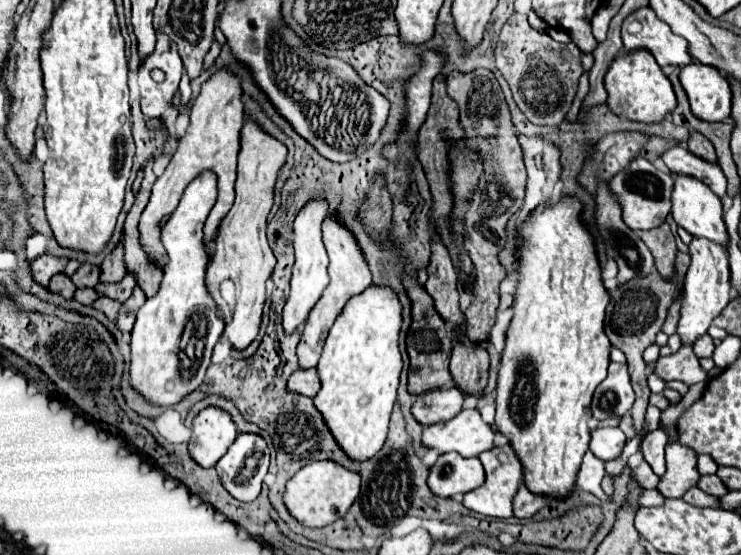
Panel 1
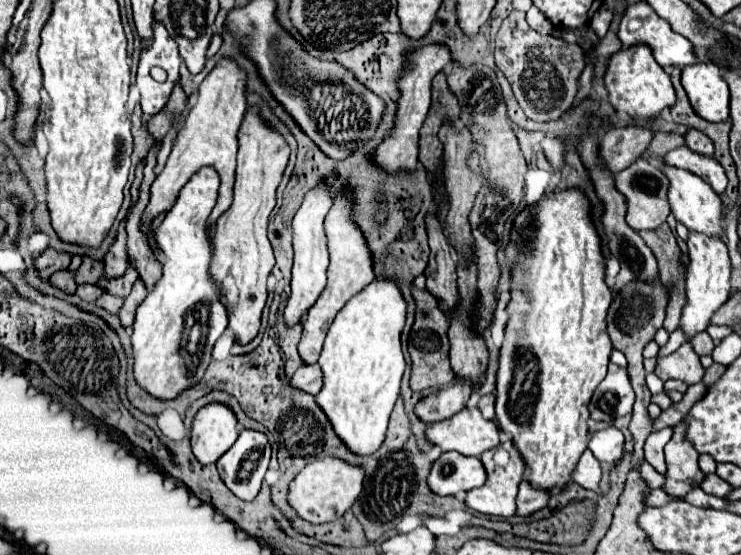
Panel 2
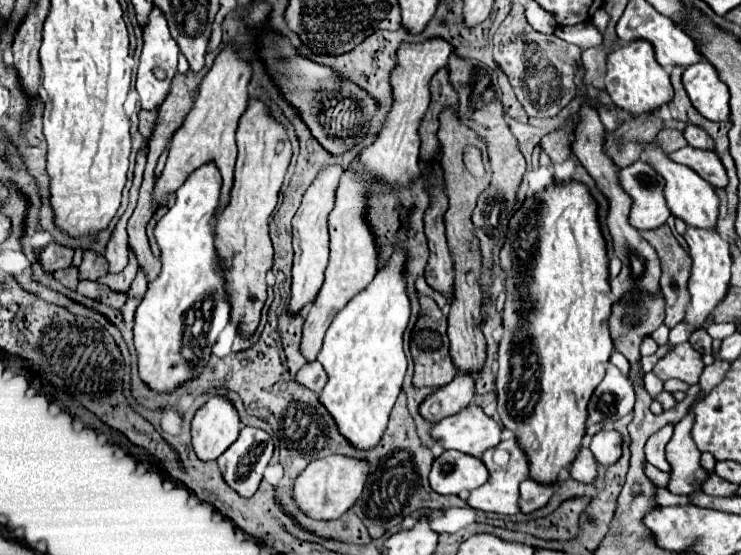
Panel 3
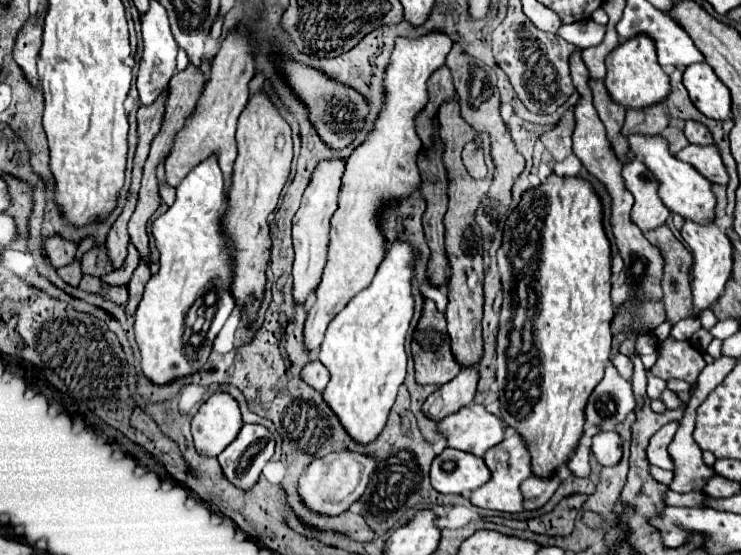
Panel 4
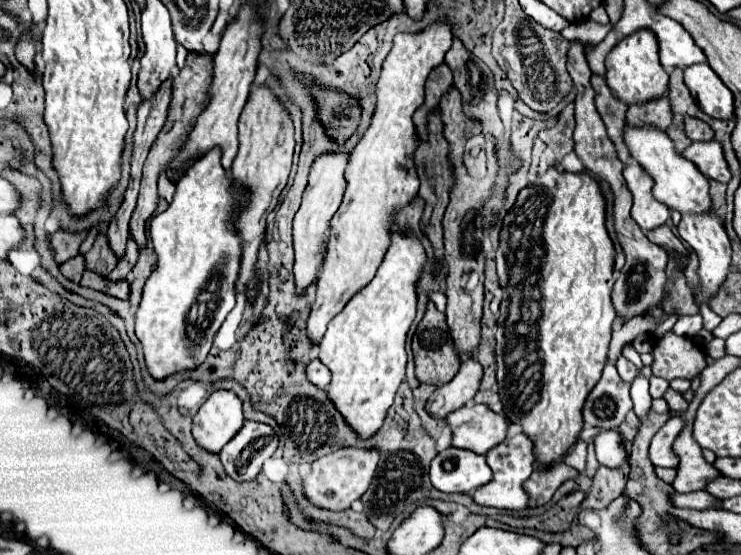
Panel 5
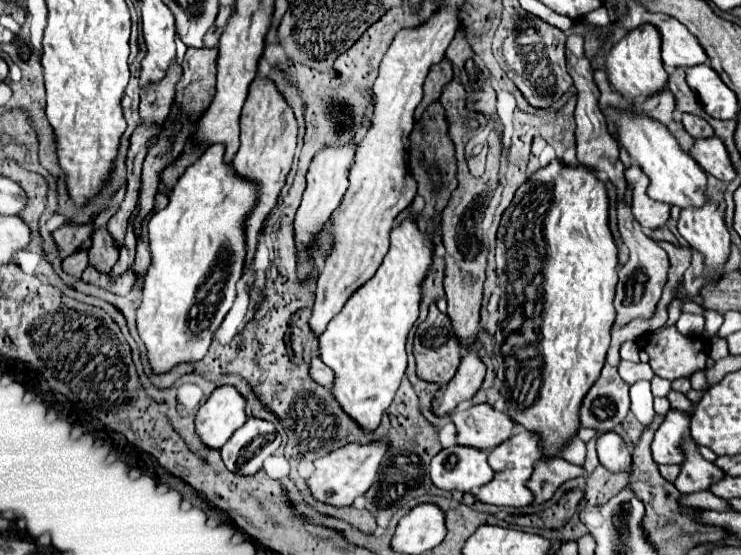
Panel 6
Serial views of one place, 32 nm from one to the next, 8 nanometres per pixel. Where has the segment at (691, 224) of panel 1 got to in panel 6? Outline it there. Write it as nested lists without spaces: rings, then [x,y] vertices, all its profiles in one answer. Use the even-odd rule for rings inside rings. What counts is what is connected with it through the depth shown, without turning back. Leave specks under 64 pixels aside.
[[[608,108],[604,112],[608,118],[612,118],[618,124],[618,134],[622,146],[628,150],[630,158],[638,162],[638,166],[648,174],[650,178],[650,188],[648,196],[654,200],[660,200],[670,206],[678,206],[680,210],[684,208],[700,208],[706,204],[706,174],[698,164],[678,146],[676,138],[668,128],[658,124],[656,120],[642,116],[642,114],[630,114],[628,110],[616,110]]]

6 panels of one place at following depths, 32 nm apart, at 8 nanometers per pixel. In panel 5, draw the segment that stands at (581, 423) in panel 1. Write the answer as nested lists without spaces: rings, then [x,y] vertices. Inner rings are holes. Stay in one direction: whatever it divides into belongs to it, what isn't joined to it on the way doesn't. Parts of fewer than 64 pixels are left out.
[[[550,168],[532,188],[536,192],[520,192],[516,206],[506,214],[496,250],[502,288],[496,330],[496,378],[504,404],[502,414],[510,424],[522,426],[526,436],[532,436],[538,468],[550,468],[576,444],[584,424],[584,400],[608,364],[610,326],[616,318],[610,300],[614,246],[604,226],[604,196],[592,176],[584,172],[560,174],[556,168]]]

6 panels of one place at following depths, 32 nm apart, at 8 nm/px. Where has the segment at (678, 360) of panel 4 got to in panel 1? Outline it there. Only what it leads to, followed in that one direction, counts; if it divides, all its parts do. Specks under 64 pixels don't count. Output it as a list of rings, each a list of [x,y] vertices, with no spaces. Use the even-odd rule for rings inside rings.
[[[680,348],[672,356],[660,358],[660,362],[656,364],[656,374],[664,382],[680,380],[688,386],[708,380],[708,372],[704,372],[700,368],[700,362],[698,362],[696,354],[692,352],[692,348]]]

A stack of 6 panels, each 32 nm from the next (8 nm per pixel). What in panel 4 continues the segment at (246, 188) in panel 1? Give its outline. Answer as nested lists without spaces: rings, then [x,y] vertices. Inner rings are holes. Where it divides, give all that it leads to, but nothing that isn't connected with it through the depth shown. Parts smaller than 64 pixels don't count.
[[[254,94],[248,100],[238,120],[238,158],[234,164],[234,182],[230,188],[228,208],[224,210],[224,236],[236,244],[236,276],[232,278],[232,298],[236,306],[248,312],[248,326],[254,324],[258,308],[264,298],[266,268],[270,264],[270,234],[268,216],[278,204],[280,190],[290,174],[292,162],[292,136],[290,126],[280,118],[278,110],[264,94]]]

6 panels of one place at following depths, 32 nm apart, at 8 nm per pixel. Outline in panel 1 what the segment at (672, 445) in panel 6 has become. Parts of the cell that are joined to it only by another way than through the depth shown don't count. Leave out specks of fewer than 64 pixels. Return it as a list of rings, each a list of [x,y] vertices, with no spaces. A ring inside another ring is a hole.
[[[654,430],[654,432],[646,434],[646,438],[642,440],[642,456],[658,476],[664,474],[666,442],[668,442],[668,436],[664,430]]]

